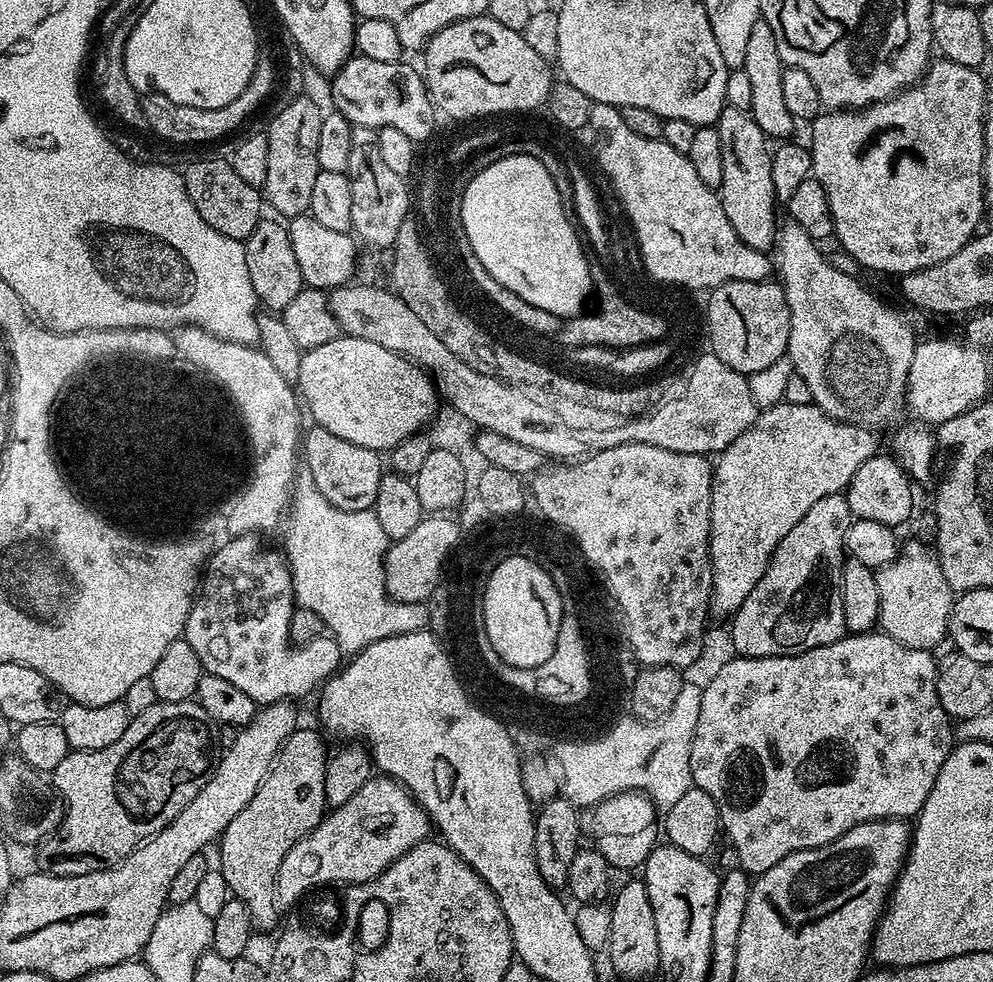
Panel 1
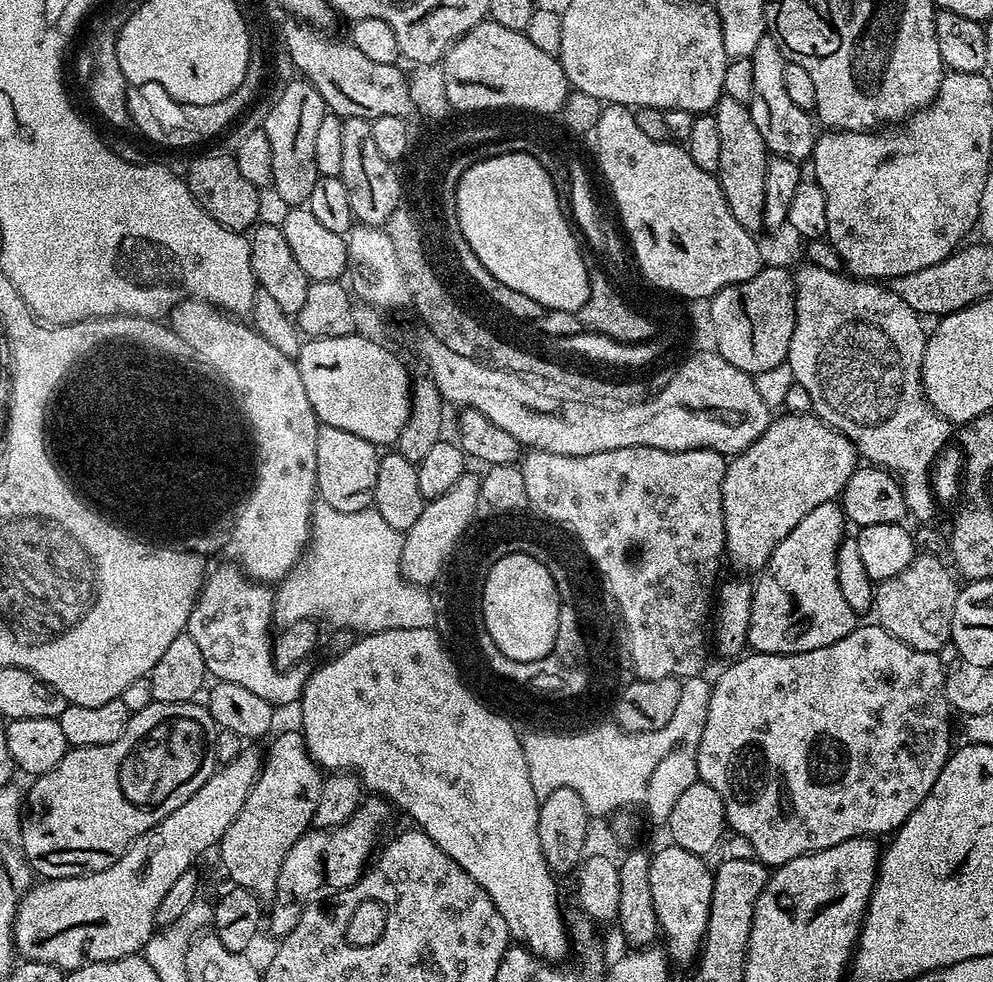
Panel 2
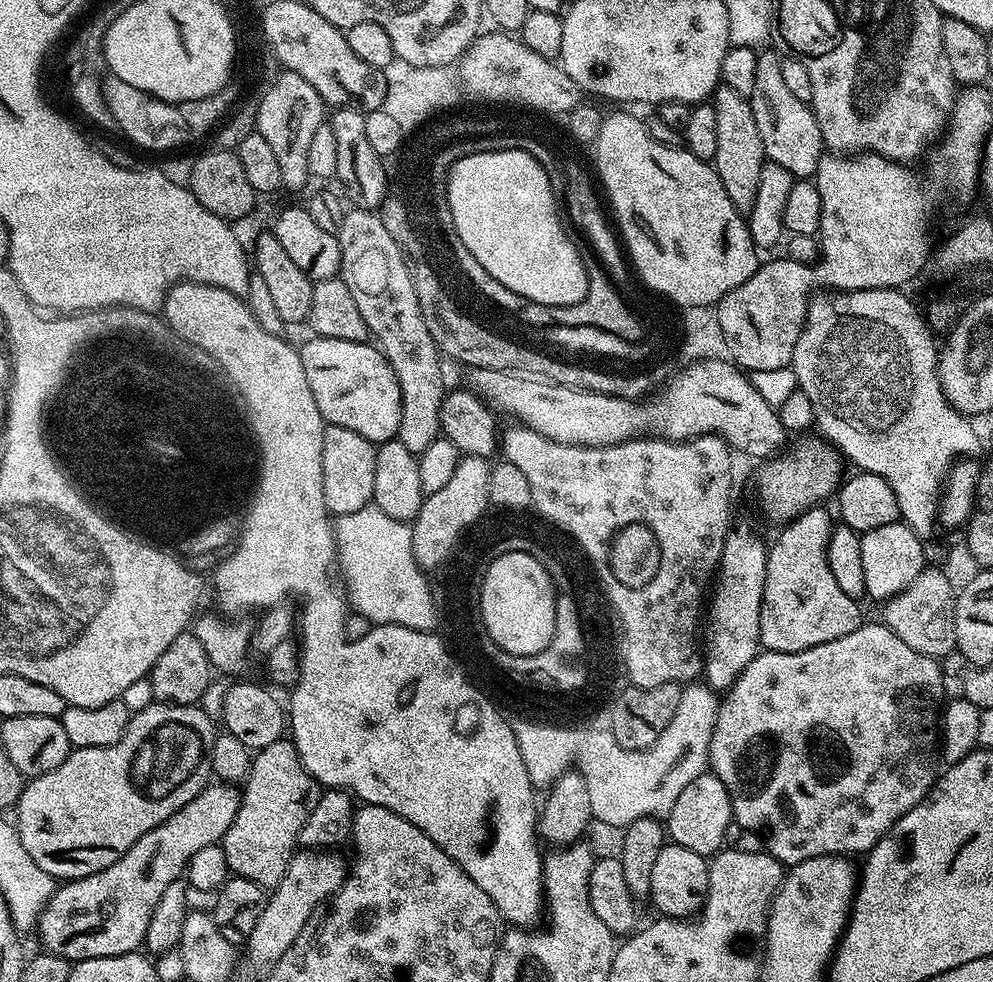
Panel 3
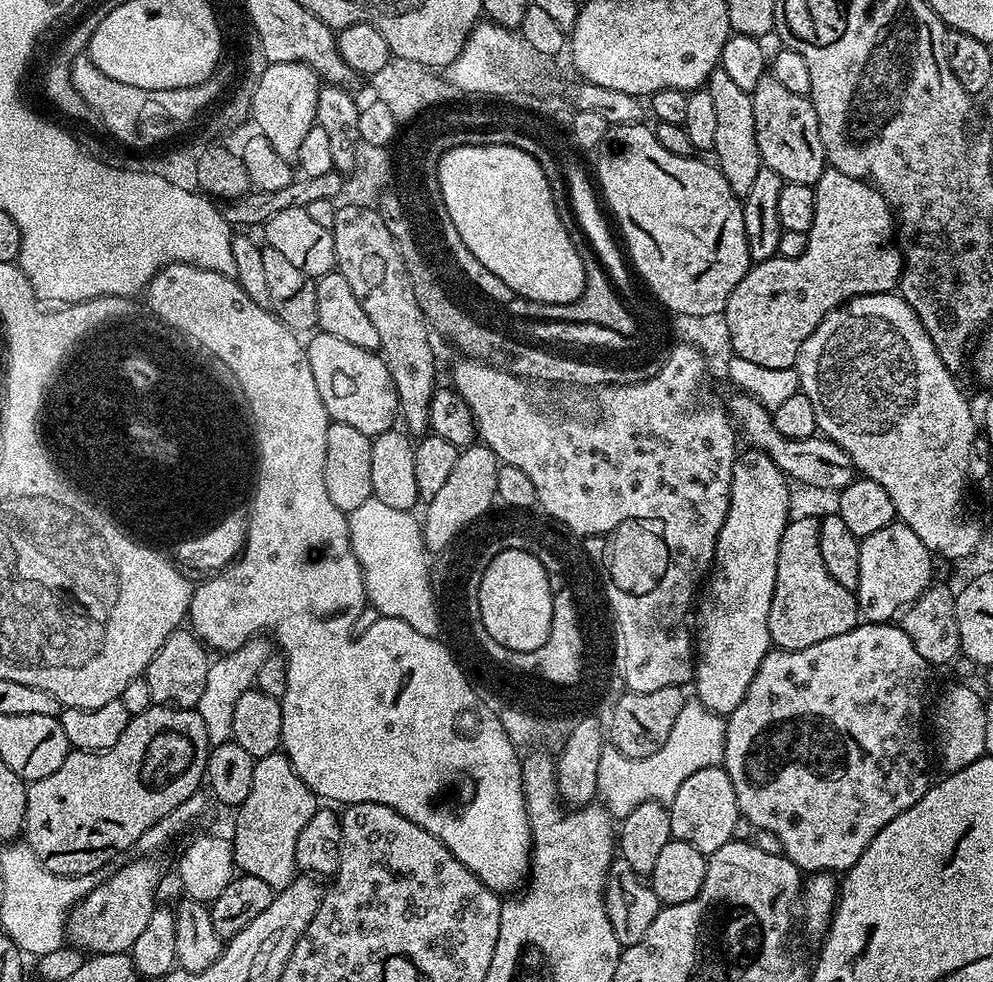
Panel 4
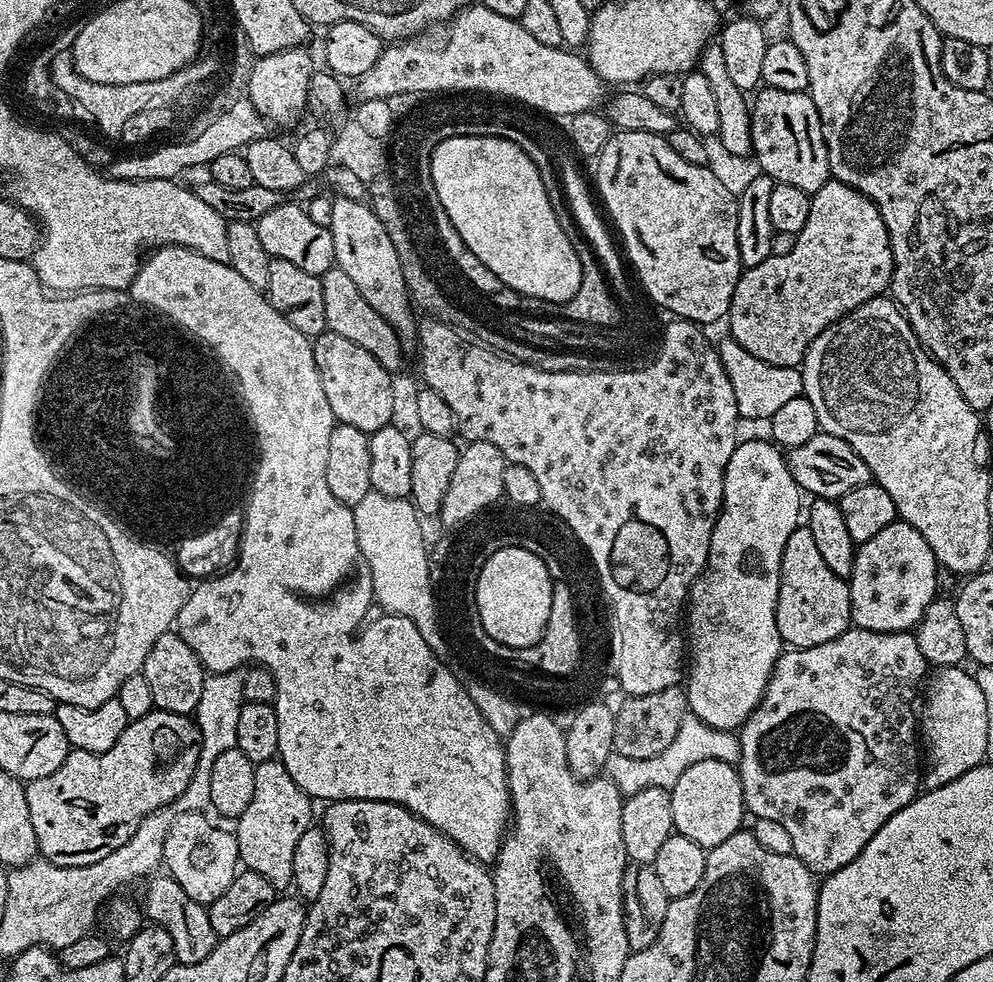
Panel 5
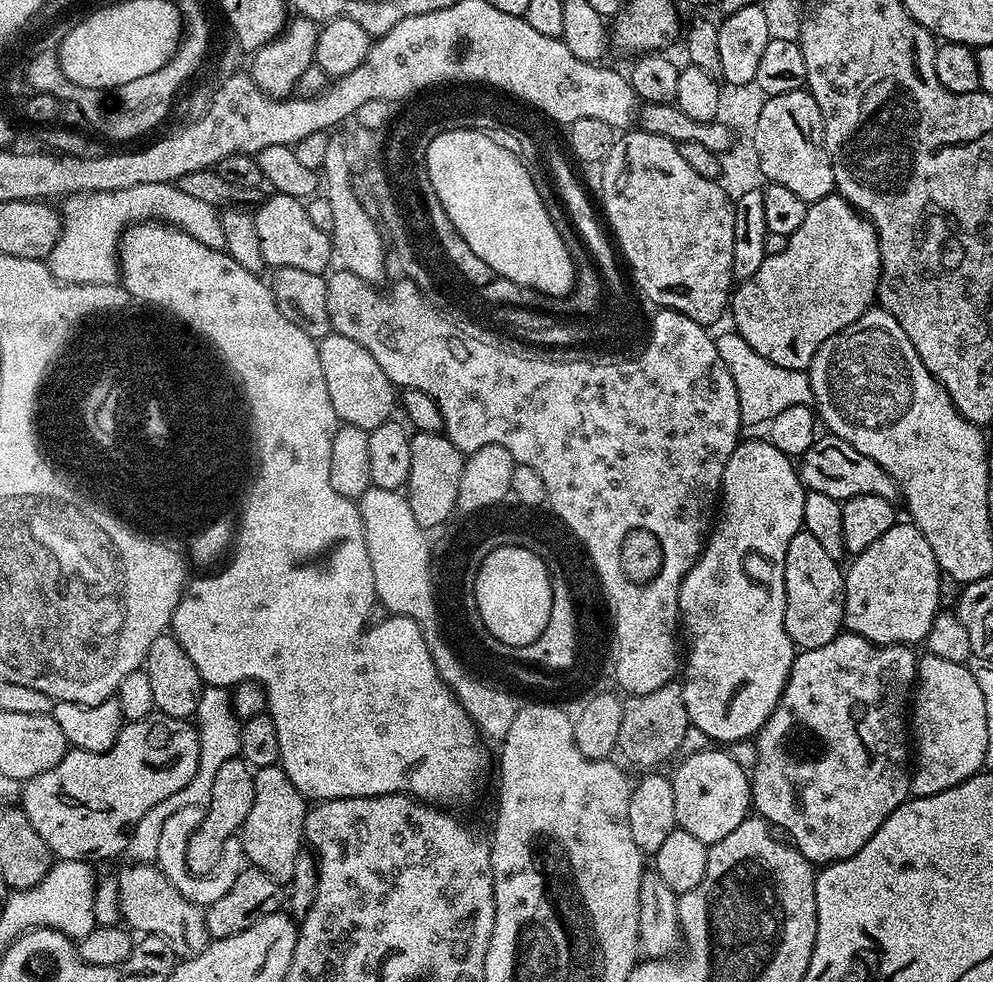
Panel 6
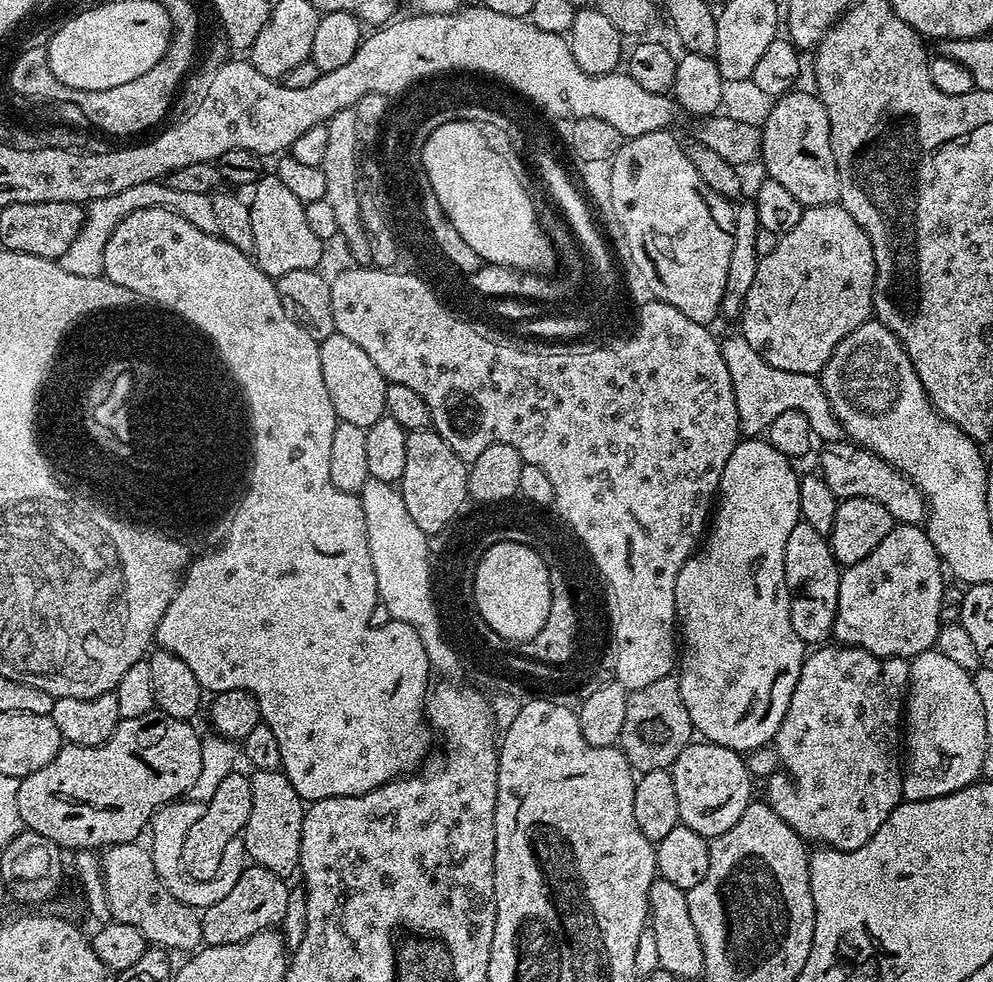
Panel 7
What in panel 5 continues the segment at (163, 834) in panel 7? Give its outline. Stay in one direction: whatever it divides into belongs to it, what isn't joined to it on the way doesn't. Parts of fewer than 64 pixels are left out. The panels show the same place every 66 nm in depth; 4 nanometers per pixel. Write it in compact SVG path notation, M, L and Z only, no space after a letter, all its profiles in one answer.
M203 812L178 817L166 835L163 859L168 866L167 875L174 877L178 886L182 886L182 890L186 890L194 902L205 906L222 898L226 886L234 882L240 864L235 831L215 828L207 818Z

